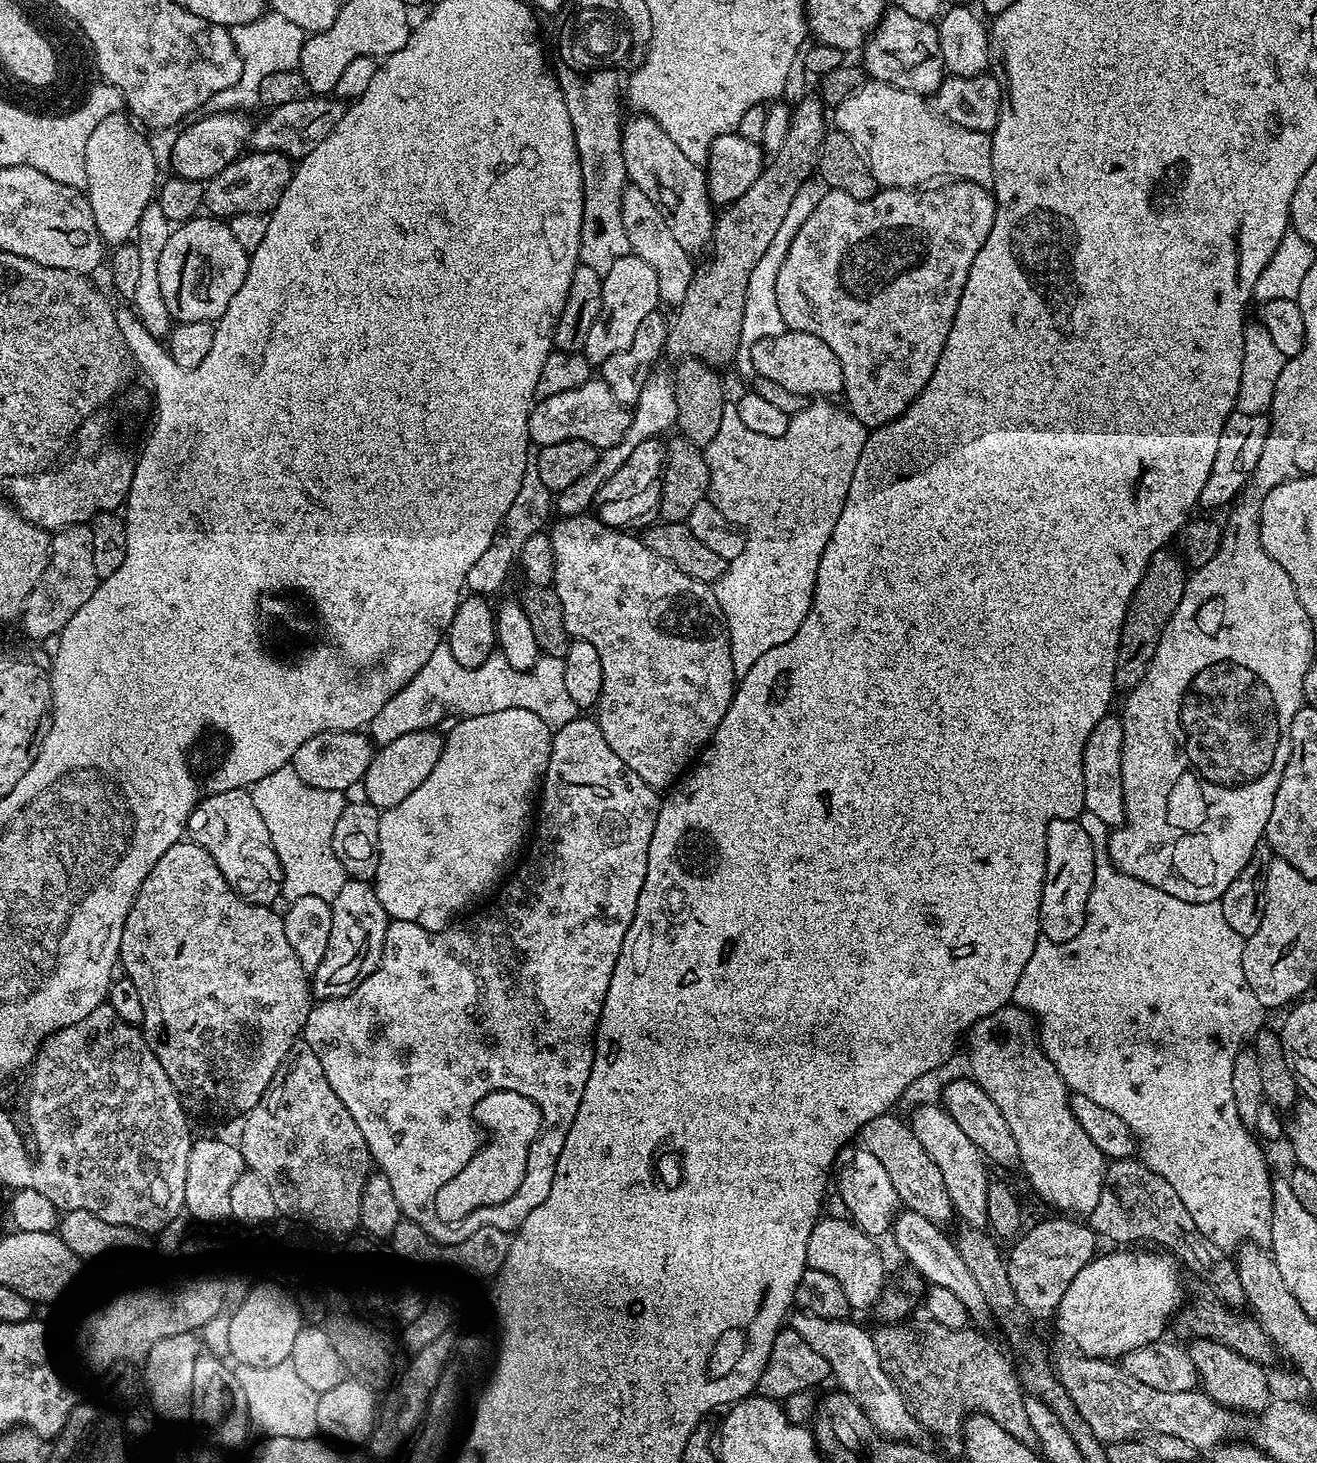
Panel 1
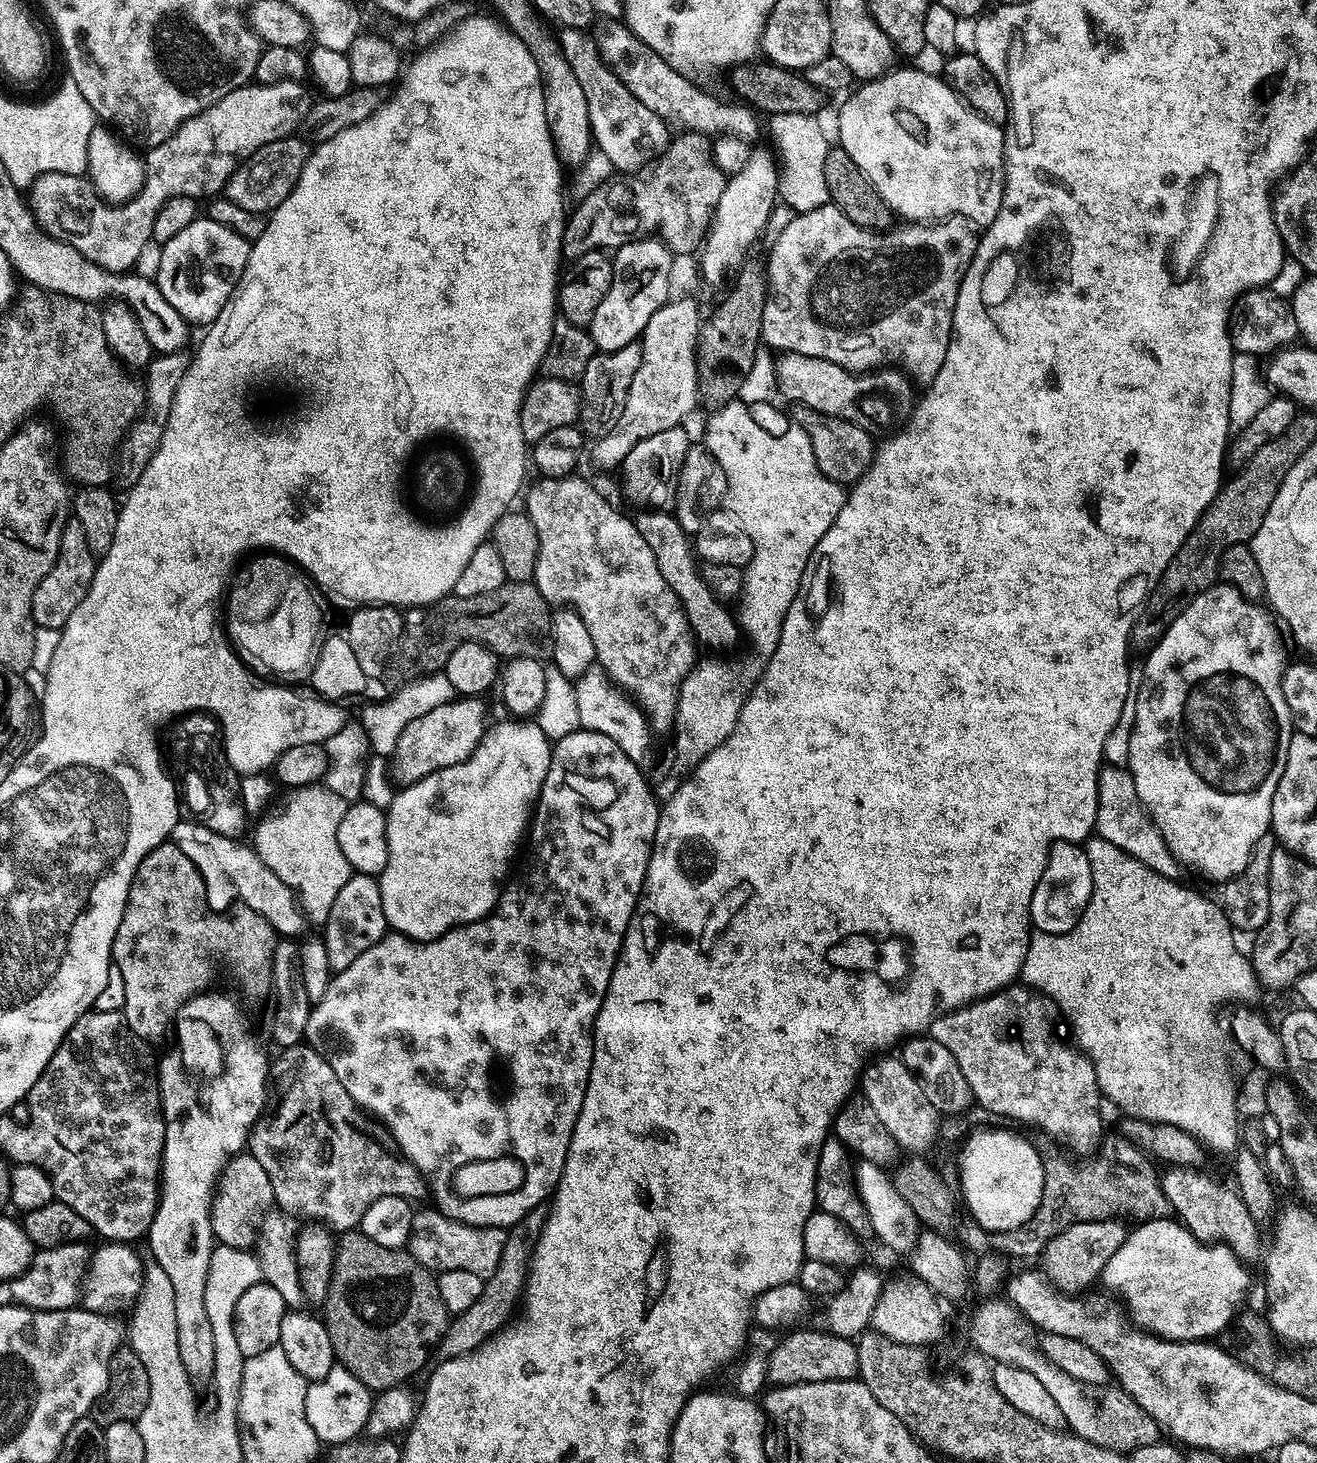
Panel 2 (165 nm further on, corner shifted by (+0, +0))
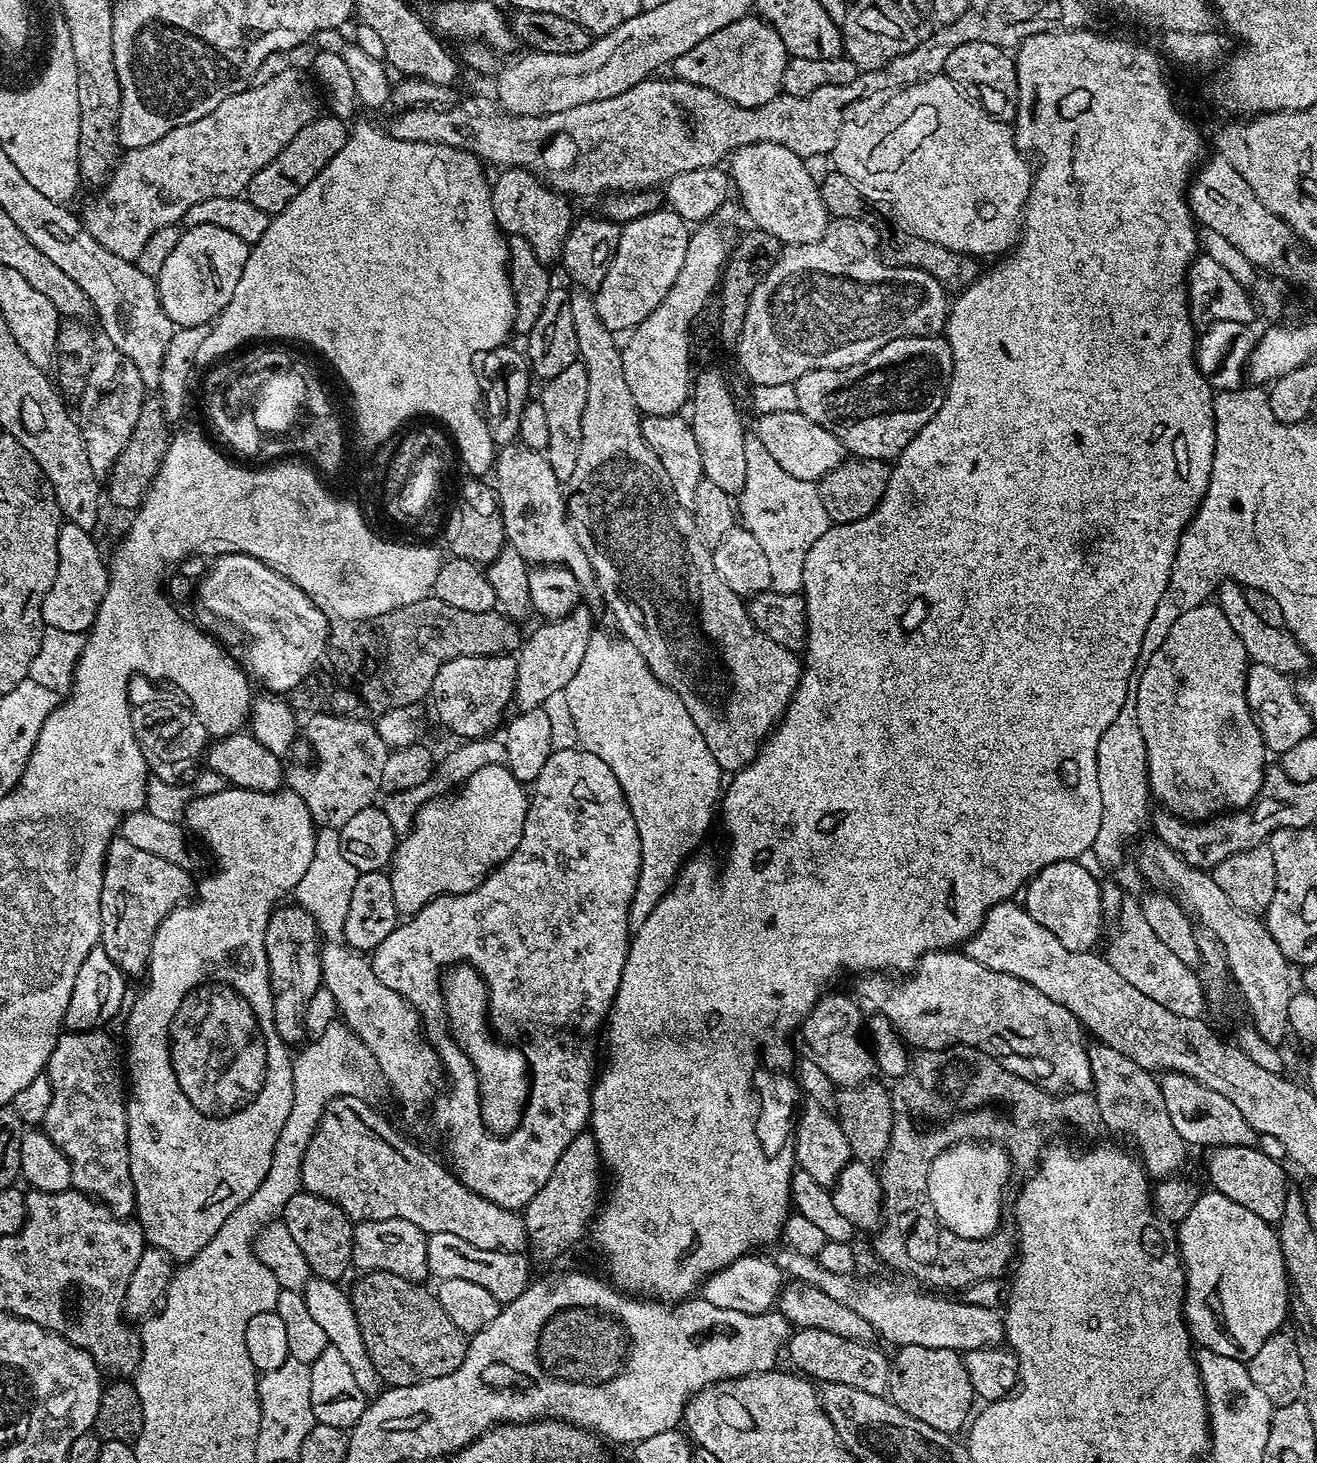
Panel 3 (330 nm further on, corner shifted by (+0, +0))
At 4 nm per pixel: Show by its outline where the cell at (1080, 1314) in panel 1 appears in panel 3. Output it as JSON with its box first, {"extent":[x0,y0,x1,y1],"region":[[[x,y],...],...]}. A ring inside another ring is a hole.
{"extent":[1178,1190,1290,1361],"region":[[[1215,1190],[1199,1196],[1178,1228],[1189,1334],[1200,1348],[1250,1361],[1268,1338],[1284,1328],[1288,1316],[1290,1285],[1277,1229]]]}

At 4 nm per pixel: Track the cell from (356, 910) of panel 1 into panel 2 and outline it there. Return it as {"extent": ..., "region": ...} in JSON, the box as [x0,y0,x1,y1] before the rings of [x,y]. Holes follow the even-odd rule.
{"extent":[322,874,389,973],"region":[[[354,874],[338,890],[338,898],[334,898],[334,906],[330,906],[330,914],[323,921],[322,939],[326,946],[326,958],[330,958],[330,966],[333,973],[346,970],[358,954],[366,954],[370,946],[378,943],[389,931],[386,922],[386,914],[382,910],[382,894],[380,893],[380,881],[376,876]]]}

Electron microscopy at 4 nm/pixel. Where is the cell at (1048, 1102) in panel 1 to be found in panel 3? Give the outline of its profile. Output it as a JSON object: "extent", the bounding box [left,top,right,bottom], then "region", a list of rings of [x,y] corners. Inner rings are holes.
{"extent":[859,950,1092,1092],"region":[[[941,950],[921,956],[915,968],[903,978],[893,979],[888,974],[864,974],[859,980],[859,999],[868,1008],[870,1006],[870,1009],[885,1015],[913,1049],[942,1050],[953,1048],[955,1044],[965,1044],[990,1054],[1007,1072],[1028,1079],[1047,1092],[1087,1092],[1092,1087],[1085,1029],[1080,1027],[1066,1006],[1058,1006],[1058,1002],[1046,998],[1042,990],[1034,990],[1034,986],[1030,986],[1030,982],[1022,982],[1022,978],[990,970],[982,966],[982,962],[974,962],[974,958],[965,956],[963,951]]]}

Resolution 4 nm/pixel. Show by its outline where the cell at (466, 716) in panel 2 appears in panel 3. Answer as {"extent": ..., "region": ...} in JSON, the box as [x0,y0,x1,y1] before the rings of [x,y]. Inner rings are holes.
{"extent":[514,606,594,712],"region":[[[581,606],[560,620],[541,623],[541,628],[532,637],[525,639],[516,656],[516,694],[514,704],[520,712],[543,708],[550,694],[563,692],[574,678],[578,665],[586,655],[586,646],[590,642],[594,625],[592,612],[587,606]]]}

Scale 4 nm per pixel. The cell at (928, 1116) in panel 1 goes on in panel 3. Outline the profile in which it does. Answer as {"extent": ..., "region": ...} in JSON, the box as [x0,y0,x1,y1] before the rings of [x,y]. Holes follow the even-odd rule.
{"extent":[794,994,876,1089],"region":[[[828,994],[817,1001],[800,1025],[794,1040],[797,1055],[804,1056],[814,1068],[822,1070],[835,1087],[846,1089],[862,1085],[876,1072],[871,1049],[859,1038],[866,1024],[865,1015],[862,1016],[863,1007],[854,998],[853,1001],[842,994]]]}

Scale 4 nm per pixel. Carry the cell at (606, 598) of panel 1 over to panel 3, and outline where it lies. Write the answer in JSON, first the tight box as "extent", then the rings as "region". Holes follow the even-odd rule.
{"extent":[494,442,592,586],"region":[[[519,442],[505,444],[496,454],[495,476],[494,487],[500,497],[507,547],[518,550],[529,565],[559,564],[562,568],[568,568],[582,586],[592,584],[592,563],[568,525],[568,509],[564,506],[566,492],[547,455],[530,450]]]}

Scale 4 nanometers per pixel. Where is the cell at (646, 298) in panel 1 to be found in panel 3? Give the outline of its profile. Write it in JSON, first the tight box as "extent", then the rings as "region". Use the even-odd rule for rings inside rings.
{"extent":[594,210,689,334],"region":[[[671,210],[651,212],[621,227],[614,262],[610,262],[602,286],[594,293],[598,316],[611,332],[621,334],[637,328],[666,298],[674,278],[678,278],[678,270],[682,270],[689,235],[689,221]]]}

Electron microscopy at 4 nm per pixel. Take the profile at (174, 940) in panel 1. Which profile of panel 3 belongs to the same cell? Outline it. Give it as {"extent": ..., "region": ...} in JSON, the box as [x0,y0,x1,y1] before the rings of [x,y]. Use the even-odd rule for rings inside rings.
{"extent":[99,838,194,977],"region":[[[121,838],[109,842],[108,853],[104,855],[99,947],[106,950],[110,962],[125,977],[143,977],[147,973],[150,946],[158,926],[193,895],[194,880],[192,884],[188,872],[187,867],[158,858]]]}

